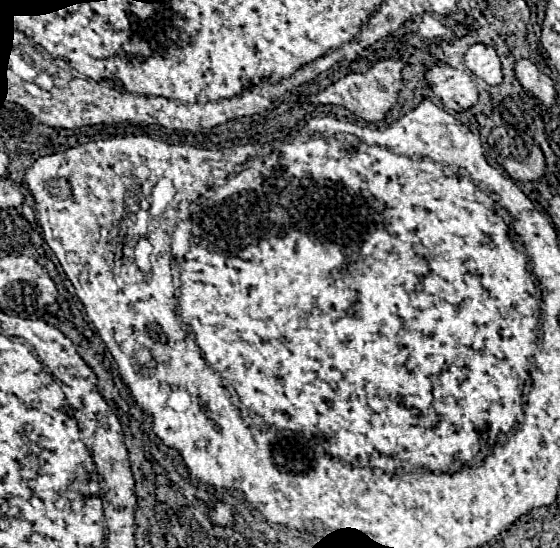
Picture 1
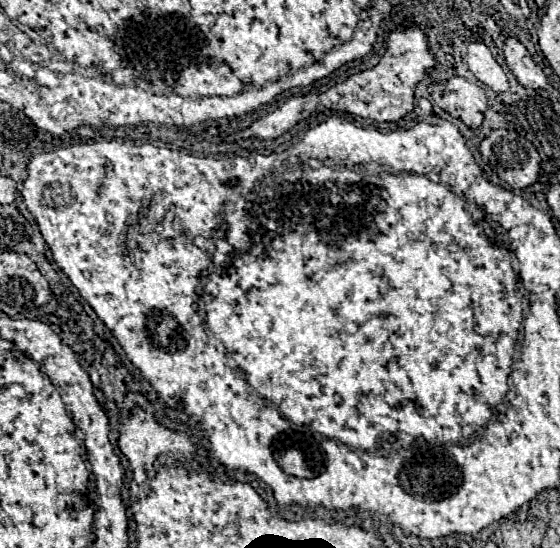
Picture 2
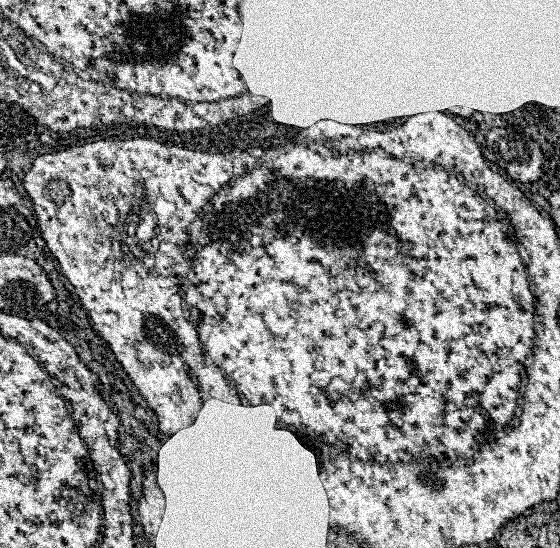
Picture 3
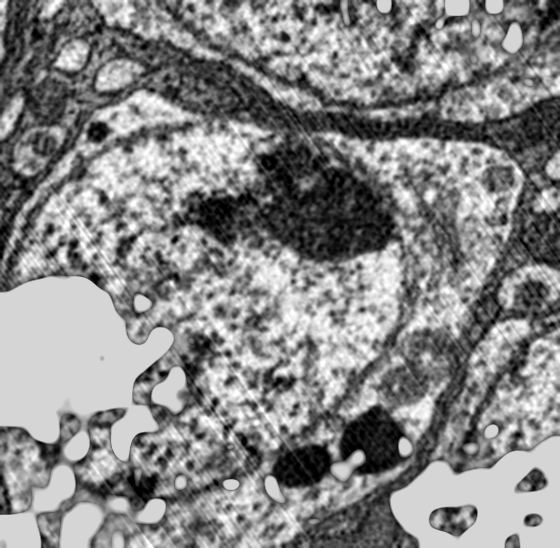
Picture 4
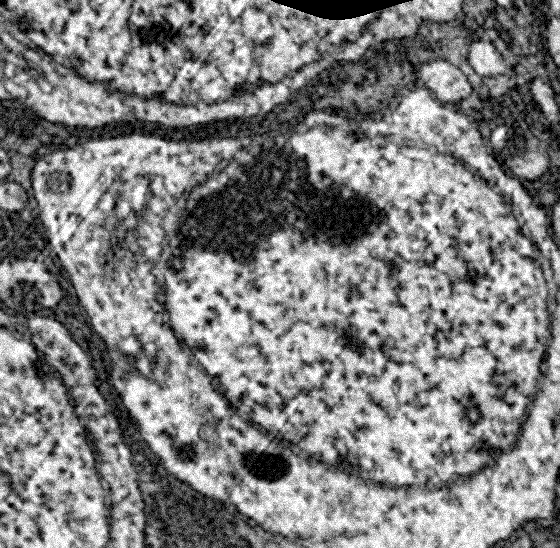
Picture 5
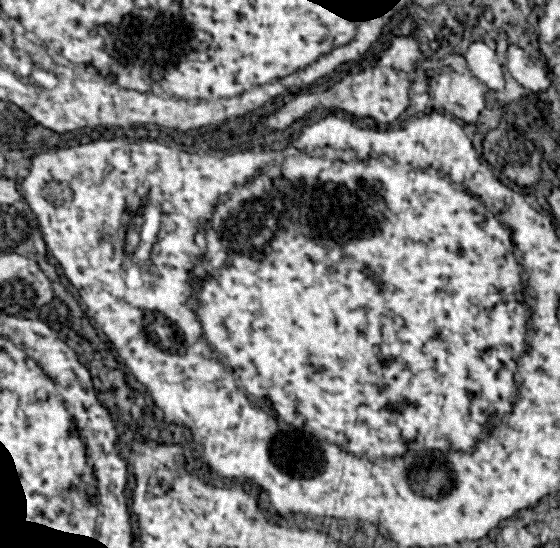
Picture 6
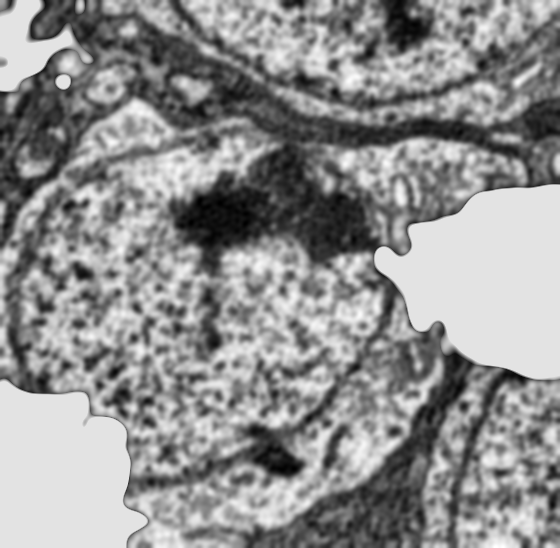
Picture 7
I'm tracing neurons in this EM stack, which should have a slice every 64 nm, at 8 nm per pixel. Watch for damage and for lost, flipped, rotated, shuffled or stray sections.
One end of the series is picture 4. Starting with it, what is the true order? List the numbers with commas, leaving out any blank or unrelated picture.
4, 5, 7, 1, 3, 6, 2

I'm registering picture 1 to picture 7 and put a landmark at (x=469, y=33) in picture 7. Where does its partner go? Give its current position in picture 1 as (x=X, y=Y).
(x=90, y=33)

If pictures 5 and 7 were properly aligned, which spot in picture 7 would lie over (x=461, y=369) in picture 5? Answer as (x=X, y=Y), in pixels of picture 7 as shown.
(x=98, y=369)

